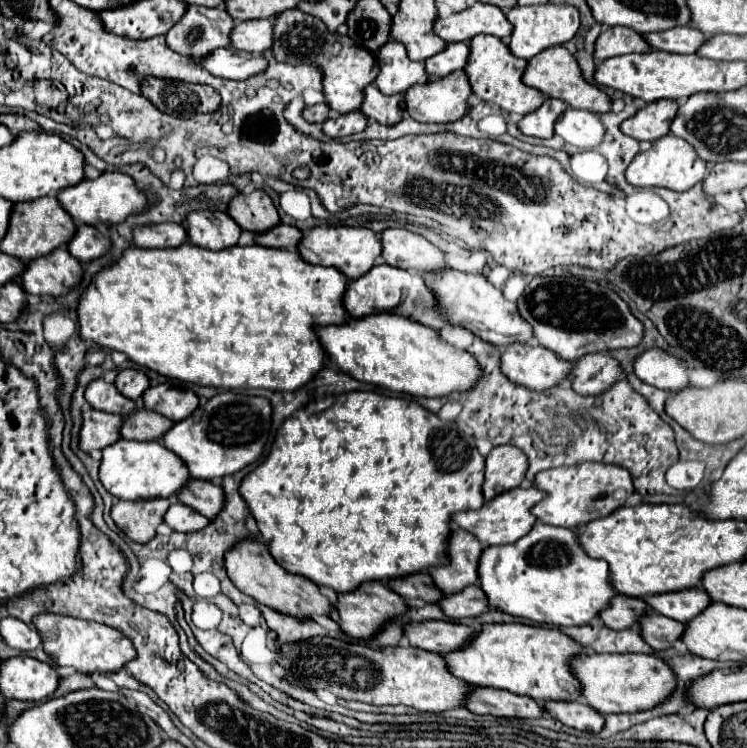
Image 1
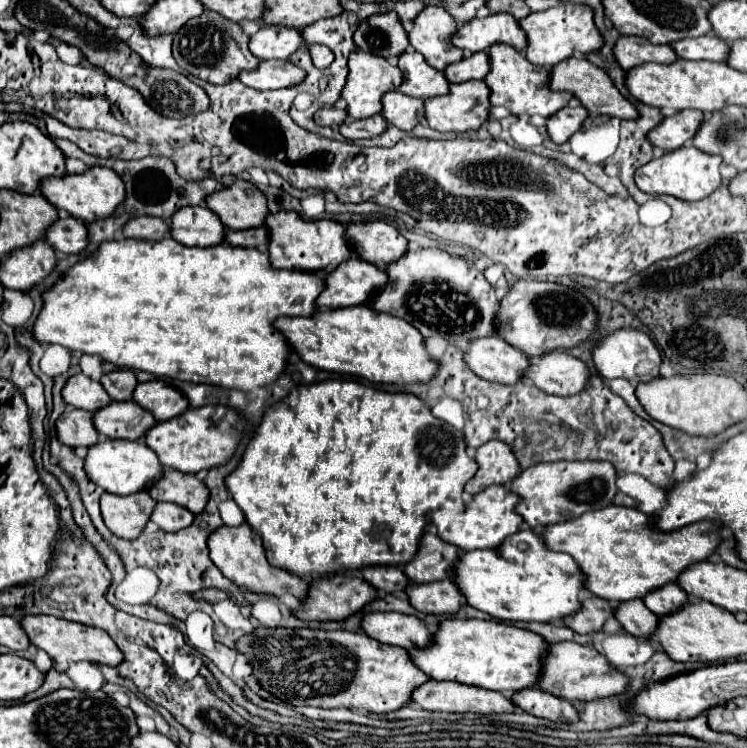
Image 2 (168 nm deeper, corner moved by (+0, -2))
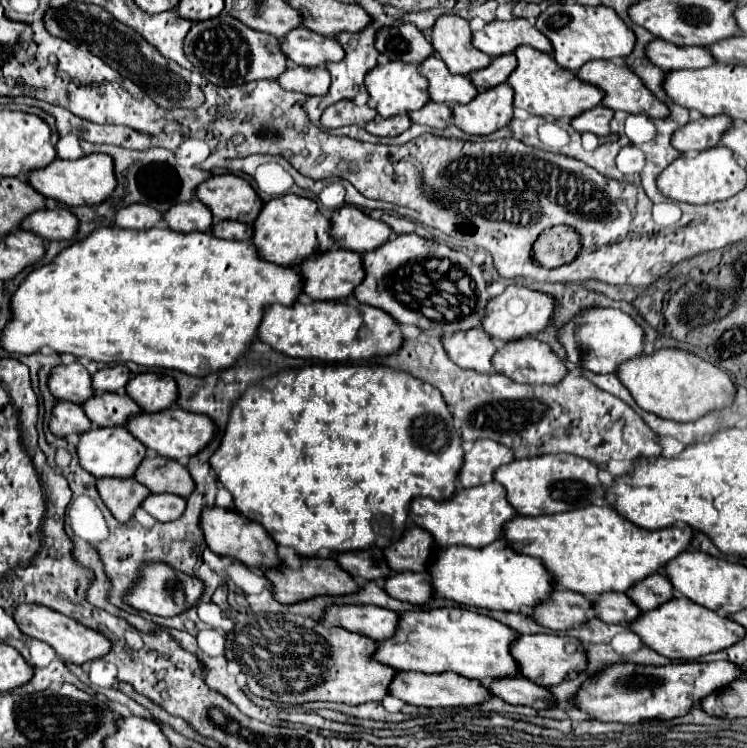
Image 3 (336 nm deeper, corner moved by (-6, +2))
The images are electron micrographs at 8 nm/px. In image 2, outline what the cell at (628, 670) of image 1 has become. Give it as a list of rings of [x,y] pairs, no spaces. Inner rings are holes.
[[[562,641],[548,645],[542,673],[540,673],[540,689],[556,695],[566,697],[570,701],[592,701],[598,697],[618,695],[628,687],[628,677],[618,673],[604,655],[600,655],[590,645],[578,645],[574,641]]]

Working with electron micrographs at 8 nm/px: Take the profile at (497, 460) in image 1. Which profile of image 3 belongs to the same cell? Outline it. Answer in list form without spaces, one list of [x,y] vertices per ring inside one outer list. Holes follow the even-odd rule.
[[[476,441],[474,449],[464,455],[464,467],[460,471],[462,487],[476,487],[490,483],[494,471],[514,461],[514,451],[496,441]]]

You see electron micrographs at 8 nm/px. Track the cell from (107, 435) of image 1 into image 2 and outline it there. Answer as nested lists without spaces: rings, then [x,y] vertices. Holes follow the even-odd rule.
[[[66,409],[56,421],[56,437],[68,447],[90,447],[98,441],[98,431],[92,425],[92,413],[84,409]]]

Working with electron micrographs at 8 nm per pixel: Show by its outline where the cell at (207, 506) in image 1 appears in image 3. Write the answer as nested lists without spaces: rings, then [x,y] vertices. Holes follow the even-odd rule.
[[[160,455],[146,457],[140,471],[136,471],[134,477],[152,493],[172,493],[186,499],[196,489],[190,471],[180,461],[164,459]]]

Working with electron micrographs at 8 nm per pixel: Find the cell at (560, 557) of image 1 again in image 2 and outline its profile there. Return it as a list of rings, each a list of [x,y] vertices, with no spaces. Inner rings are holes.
[[[532,529],[510,535],[496,549],[478,549],[460,553],[456,565],[452,567],[450,577],[456,583],[458,591],[462,591],[470,607],[484,611],[498,621],[544,621],[544,623],[556,621],[564,615],[578,611],[580,599],[576,595],[584,589],[584,577],[576,567],[574,559],[566,553],[554,553],[548,547],[544,547],[544,541]]]

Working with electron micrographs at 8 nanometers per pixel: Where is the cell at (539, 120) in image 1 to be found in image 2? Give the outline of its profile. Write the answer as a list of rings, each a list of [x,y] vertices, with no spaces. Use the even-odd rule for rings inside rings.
[[[576,105],[576,107],[564,107],[562,111],[558,111],[556,115],[552,115],[548,119],[548,135],[552,137],[552,141],[556,143],[566,143],[576,131],[582,129],[582,123],[584,119],[588,117],[590,113],[586,111],[586,107],[582,105]]]

